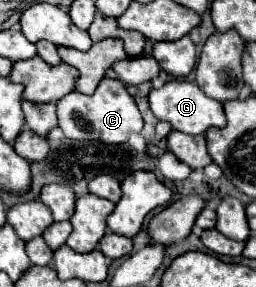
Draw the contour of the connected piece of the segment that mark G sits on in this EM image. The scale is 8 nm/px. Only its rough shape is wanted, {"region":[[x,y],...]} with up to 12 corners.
{"region":[[196,83],[150,91],[150,109],[176,131],[226,127],[220,101]]}

